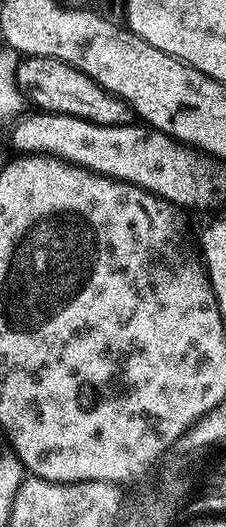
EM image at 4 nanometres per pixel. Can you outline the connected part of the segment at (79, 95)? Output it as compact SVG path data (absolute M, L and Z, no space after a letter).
M32 56L24 60L24 64L18 65L17 80L20 85L25 86L36 109L62 112L64 116L79 116L83 120L93 121L94 124L122 124L128 119L127 105L112 96L93 78L85 75L80 68L48 56Z

